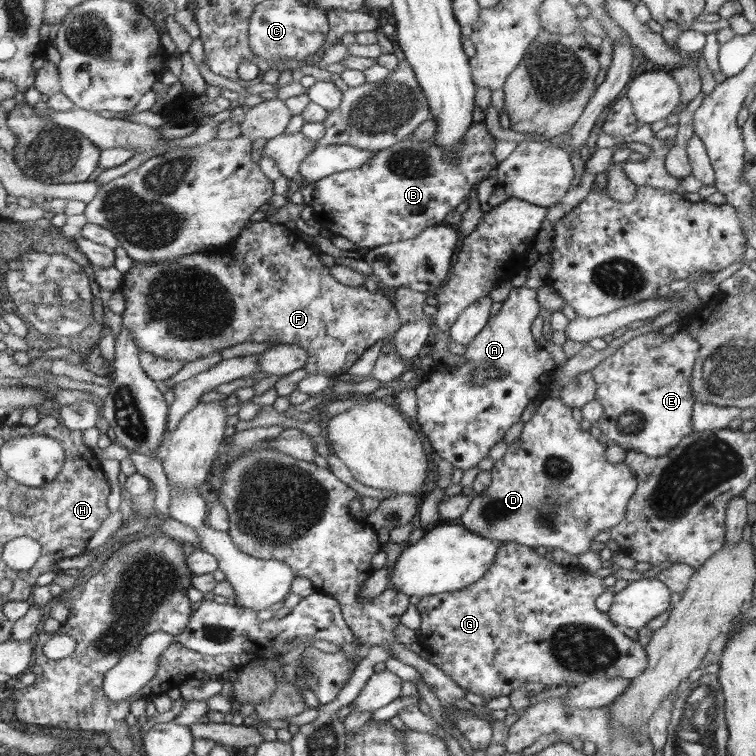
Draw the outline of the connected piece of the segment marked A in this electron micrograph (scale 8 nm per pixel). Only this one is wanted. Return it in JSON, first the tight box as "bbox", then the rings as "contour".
{"bbox":[414,285,556,470],"contour":[[[525,285],[510,291],[508,298],[502,303],[500,311],[490,317],[484,329],[466,344],[463,357],[466,362],[461,366],[437,363],[433,370],[425,375],[414,388],[417,396],[416,422],[435,450],[438,458],[448,460],[460,470],[468,470],[478,466],[484,458],[489,457],[490,449],[503,440],[506,431],[516,424],[528,406],[548,384],[546,378],[554,376],[556,364],[550,354],[534,344],[531,326],[538,317],[540,304],[536,289]]]}

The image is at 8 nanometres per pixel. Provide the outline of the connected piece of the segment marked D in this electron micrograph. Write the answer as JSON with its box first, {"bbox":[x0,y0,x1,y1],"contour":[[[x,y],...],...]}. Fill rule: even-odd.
{"bbox":[459,394,638,557],"contour":[[[554,394],[553,397],[549,396],[544,398],[532,418],[523,426],[518,440],[508,445],[507,451],[498,461],[497,467],[490,470],[490,486],[482,492],[476,492],[466,512],[463,512],[462,516],[459,516],[460,524],[464,525],[464,528],[472,530],[472,533],[479,533],[480,537],[486,537],[494,542],[512,542],[526,547],[536,548],[543,546],[547,547],[548,550],[553,549],[556,552],[567,552],[569,555],[576,557],[582,553],[589,552],[590,546],[592,546],[593,543],[592,539],[598,533],[608,531],[610,528],[615,528],[624,520],[627,511],[627,502],[636,492],[638,484],[635,473],[630,470],[630,467],[626,463],[619,462],[612,464],[612,462],[606,460],[606,454],[604,454],[604,452],[606,452],[606,442],[602,444],[598,438],[594,438],[594,436],[590,434],[590,430],[586,432],[586,430],[580,428],[580,424],[578,424],[578,422],[574,420],[574,416],[572,416],[571,406],[562,402],[562,399],[557,394]]]}

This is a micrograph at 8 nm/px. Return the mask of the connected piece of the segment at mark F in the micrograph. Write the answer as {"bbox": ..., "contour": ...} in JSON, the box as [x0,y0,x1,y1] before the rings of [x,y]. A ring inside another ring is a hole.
{"bbox":[121,219,403,376],"contour":[[[266,219],[249,224],[248,228],[244,228],[240,233],[236,242],[226,246],[224,250],[188,253],[180,258],[176,258],[172,262],[166,261],[156,264],[134,262],[132,269],[128,273],[123,274],[121,291],[126,299],[125,311],[121,314],[123,324],[132,332],[139,350],[148,351],[158,358],[166,360],[176,359],[182,362],[192,362],[193,360],[210,356],[214,352],[221,352],[224,348],[231,347],[240,342],[266,343],[271,345],[271,347],[298,345],[308,353],[308,358],[303,366],[307,374],[336,374],[338,376],[339,373],[346,373],[346,370],[370,346],[374,346],[378,340],[386,338],[388,334],[396,335],[396,332],[399,332],[399,328],[403,325],[392,301],[386,295],[382,296],[380,290],[371,292],[365,286],[345,285],[343,282],[337,281],[335,277],[330,276],[330,270],[320,260],[320,256],[314,254],[314,250],[304,242],[304,236],[301,233],[289,229],[284,224],[270,223]]]}

